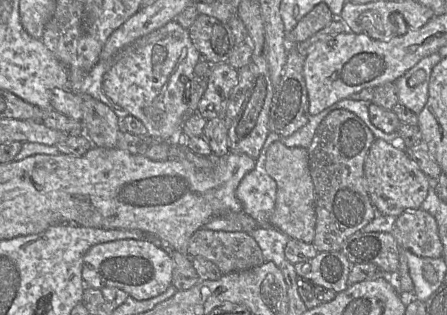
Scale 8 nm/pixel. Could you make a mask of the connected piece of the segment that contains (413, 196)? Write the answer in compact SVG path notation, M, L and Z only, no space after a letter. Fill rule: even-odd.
M375 138L365 159L364 174L370 200L379 214L397 217L408 210L420 209L429 190L429 178L416 163L410 160L400 144L392 144Z

